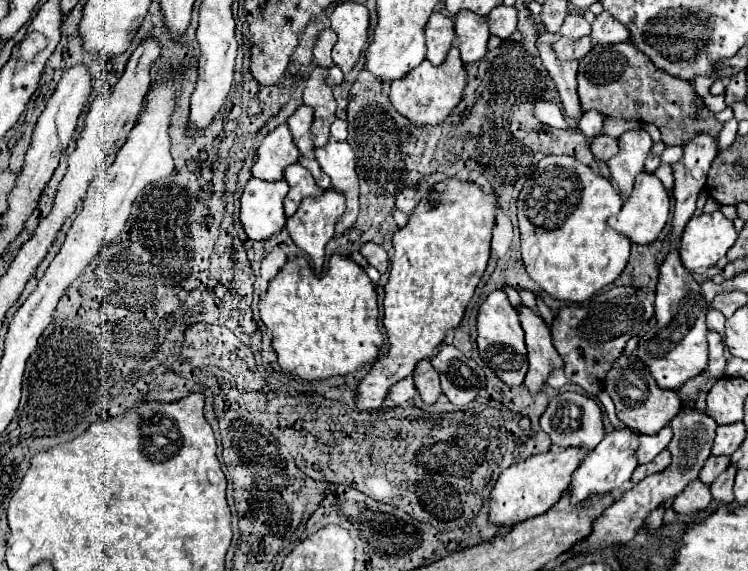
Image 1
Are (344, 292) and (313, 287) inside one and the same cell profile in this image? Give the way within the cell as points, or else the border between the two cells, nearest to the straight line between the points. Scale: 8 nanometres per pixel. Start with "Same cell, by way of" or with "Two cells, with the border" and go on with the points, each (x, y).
Same cell, by way of (342, 297)

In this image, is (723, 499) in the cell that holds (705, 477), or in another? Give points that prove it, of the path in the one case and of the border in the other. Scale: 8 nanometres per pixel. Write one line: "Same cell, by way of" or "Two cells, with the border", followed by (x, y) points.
Two cells, with the border (709, 486), (715, 483), (716, 479), (731, 464)

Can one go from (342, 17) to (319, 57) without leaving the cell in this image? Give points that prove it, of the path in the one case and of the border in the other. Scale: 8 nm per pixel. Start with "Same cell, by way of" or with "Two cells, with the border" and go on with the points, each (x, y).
Two cells, with the border (331, 28), (336, 32), (336, 35), (338, 36), (336, 46), (332, 49), (331, 52), (332, 59), (334, 60), (335, 64)

